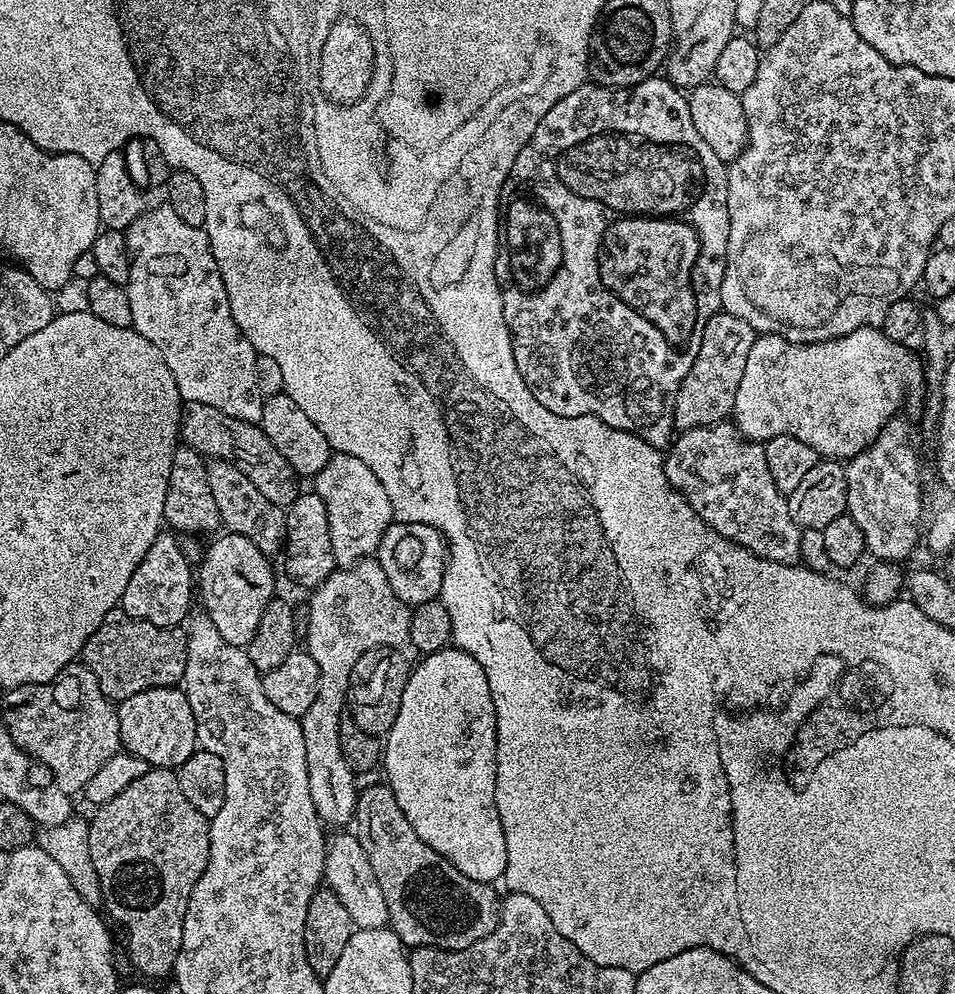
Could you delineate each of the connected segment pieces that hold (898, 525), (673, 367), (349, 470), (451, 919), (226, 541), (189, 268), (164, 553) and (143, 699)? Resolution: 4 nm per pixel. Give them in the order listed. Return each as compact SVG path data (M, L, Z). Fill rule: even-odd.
M893 418L874 437L868 447L851 457L844 464L846 474L847 514L862 530L865 546L880 562L901 562L916 548L916 540L922 536L922 488L920 492L920 460L908 445L908 424L901 418Z
M657 74L651 76L649 80L643 80L629 88L605 88L603 84L586 82L582 86L578 86L578 90L566 94L566 98L562 98L562 102L550 106L550 110L546 110L542 122L538 122L530 142L526 142L526 146L522 146L518 158L514 158L514 166L500 191L500 233L496 243L496 277L502 294L504 321L513 338L512 349L514 350L514 362L518 366L518 374L522 374L530 394L534 394L534 398L538 398L538 402L542 402L542 406L546 406L546 410L550 410L554 414L566 418L593 416L611 428L635 432L637 436L650 442L650 446L661 450L667 449L674 439L676 399L680 393L680 387L686 374L690 372L690 366L694 364L694 358L698 356L698 346L706 322L710 322L710 318L715 312L721 311L720 295L722 294L722 278L726 274L726 254L728 253L729 242L728 170L725 161L720 160L718 154L714 154L714 150L710 150L710 146L706 146L706 142L698 135L698 129L694 127L694 121L690 119L687 95L681 89L675 88L667 78Z
M333 452L314 478L314 493L325 504L329 519L330 548L336 568L349 568L359 560L375 557L382 534L394 523L390 497L370 466L350 454Z
M379 782L359 791L356 797L354 835L358 842L362 842L362 850L366 850L366 858L370 858L370 866L378 877L382 898L386 898L388 924L398 934L405 949L433 947L453 952L486 938L486 934L494 930L500 920L500 900L496 896L495 887L474 878L466 878L466 874L446 862L442 854L430 850L430 846L426 846L426 842L414 834L414 826L410 826L406 814L402 814L402 806L398 806L387 783Z
M225 531L223 535L215 537L217 540L204 552L204 561L200 568L198 564L198 600L199 603L200 600L204 603L203 615L208 616L210 622L214 622L214 630L218 630L218 634L222 634L222 638L226 638L230 646L247 649L250 638L254 638L254 630L258 630L262 610L266 610L266 606L277 595L276 576L272 573L273 561L264 556L262 550L258 550L254 542L250 542L250 538L242 538L242 534L230 531Z
M161 208L161 212L156 213L145 211L126 229L128 251L132 257L126 285L132 327L142 334L142 338L146 338L146 342L154 345L158 354L162 354L166 366L170 366L170 374L174 374L181 401L214 406L214 410L222 410L222 414L259 424L266 397L258 390L258 354L234 322L226 286L222 282L218 262L214 262L214 254L210 250L208 234L203 228L186 226L186 222L182 222L172 208Z
M161 534L156 537L156 541L150 546L150 550L146 550L146 558L142 558L142 562L138 562L138 570L134 570L134 574L130 574L130 583L126 585L126 594L122 594L122 598L119 602L119 607L130 617L135 620L141 620L142 622L150 622L154 626L162 626L163 628L174 628L183 625L185 621L189 619L190 611L188 607L191 606L192 600L194 604L194 568L190 565L190 557L186 555L182 547L181 541L175 535L167 536L167 534Z
M183 687L142 690L142 694L130 694L130 698L119 701L115 709L123 751L142 758L149 766L178 770L197 752L194 710L190 710Z

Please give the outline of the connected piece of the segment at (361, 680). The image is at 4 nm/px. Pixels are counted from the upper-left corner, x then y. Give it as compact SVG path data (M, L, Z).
M375 648L367 651L351 668L346 697L349 711L366 734L377 738L385 737L394 724L412 669L411 663L408 664L400 654L393 648Z

